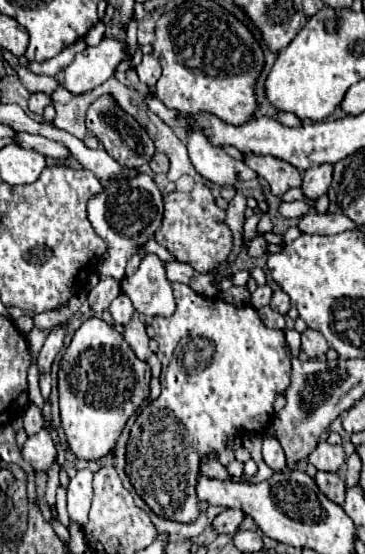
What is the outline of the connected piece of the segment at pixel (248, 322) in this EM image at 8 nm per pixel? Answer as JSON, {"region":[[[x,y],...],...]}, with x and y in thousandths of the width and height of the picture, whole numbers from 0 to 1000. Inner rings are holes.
{"region":[[[474,511],[474,529],[479,529],[479,547],[485,547],[485,561],[479,569],[463,576],[463,579],[479,579],[490,569],[485,565],[501,565],[496,576],[518,576],[518,597],[512,605],[496,612],[496,619],[485,623],[479,637],[474,637],[474,648],[458,662],[458,670],[441,677],[441,713],[436,720],[414,724],[392,742],[381,745],[364,774],[359,774],[359,789],[353,789],[353,800],[348,800],[348,857],[364,872],[364,879],[375,883],[375,890],[397,901],[397,908],[430,926],[430,930],[452,930],[474,940],[496,940],[496,944],[529,944],[545,930],[545,904],[540,904],[540,894],[534,894],[534,875],[540,875],[540,861],[545,861],[545,825],[556,821],[595,821],[611,814],[616,800],[627,792],[644,789],[644,782],[660,774],[660,778],[699,778],[699,782],[715,782],[721,774],[732,774],[732,767],[742,764],[748,756],[748,727],[753,720],[786,702],[792,695],[792,677],[797,677],[797,652],[792,652],[792,637],[786,637],[786,619],[781,619],[781,601],[770,594],[737,594],[721,587],[721,579],[710,576],[704,561],[682,551],[633,551],[633,547],[616,547],[605,540],[573,540],[573,536],[556,536],[545,529],[534,529],[523,518],[501,514],[501,511]]]}

